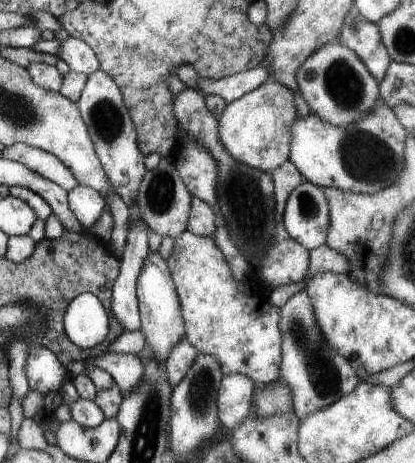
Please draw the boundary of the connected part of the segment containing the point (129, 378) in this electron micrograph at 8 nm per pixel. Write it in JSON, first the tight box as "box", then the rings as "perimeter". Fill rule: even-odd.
{"box":[86,352,142,397],"perimeter":[[[108,352],[98,357],[86,359],[86,367],[98,367],[107,371],[118,385],[122,397],[134,391],[138,381],[142,381],[142,361],[136,354]]]}

